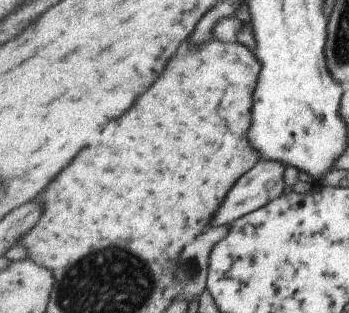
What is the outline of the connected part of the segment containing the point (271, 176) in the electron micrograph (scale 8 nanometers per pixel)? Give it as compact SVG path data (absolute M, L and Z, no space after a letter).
M262 158L258 166L250 170L233 187L212 226L232 225L236 220L281 198L288 187L288 168L288 164L283 161Z

